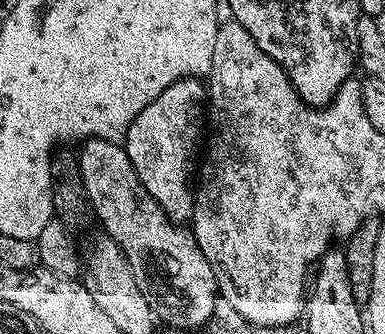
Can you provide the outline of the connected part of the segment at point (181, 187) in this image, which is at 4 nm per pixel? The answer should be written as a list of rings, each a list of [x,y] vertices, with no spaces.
[[[185,77],[172,87],[160,91],[134,122],[128,127],[124,148],[140,183],[156,199],[156,203],[170,220],[186,223],[194,215],[194,193],[190,164],[194,161],[198,132],[204,129],[204,106],[208,101],[208,89],[197,77]]]

